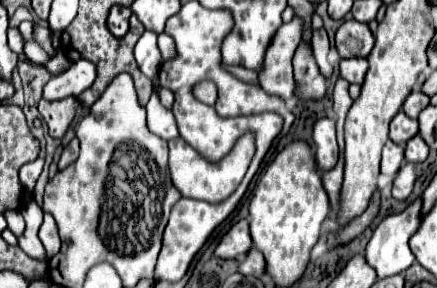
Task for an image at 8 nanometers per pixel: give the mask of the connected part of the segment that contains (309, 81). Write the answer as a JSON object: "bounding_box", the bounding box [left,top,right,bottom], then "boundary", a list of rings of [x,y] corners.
{"bounding_box":[293,43,327,99],"boundary":[[[303,43],[297,47],[293,57],[293,69],[295,69],[295,97],[299,99],[321,99],[327,89],[327,79],[321,75],[311,43]]]}

